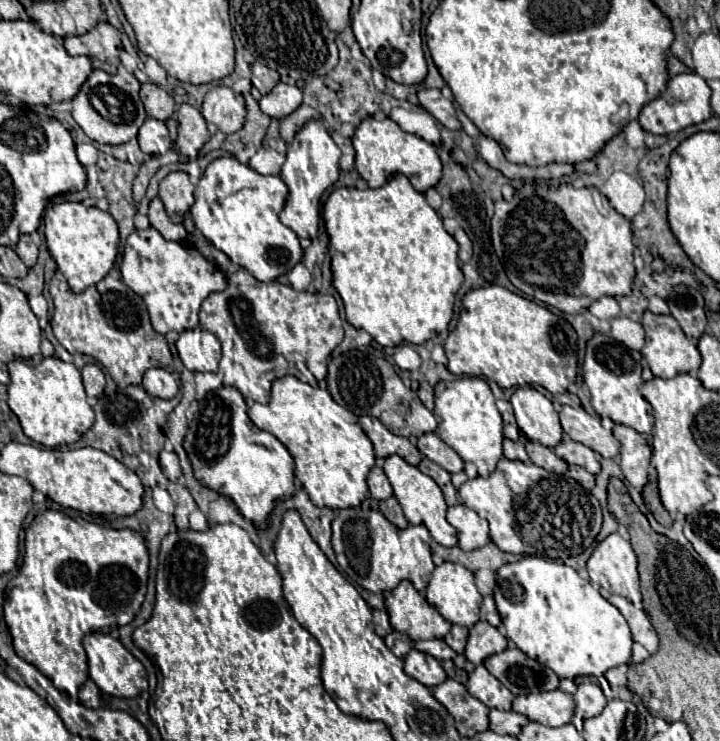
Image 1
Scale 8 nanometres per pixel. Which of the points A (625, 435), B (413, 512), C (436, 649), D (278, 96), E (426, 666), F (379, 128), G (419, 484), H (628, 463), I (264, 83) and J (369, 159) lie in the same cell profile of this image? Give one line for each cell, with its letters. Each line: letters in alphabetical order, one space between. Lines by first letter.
A H
B G
C
D
E
F J
I

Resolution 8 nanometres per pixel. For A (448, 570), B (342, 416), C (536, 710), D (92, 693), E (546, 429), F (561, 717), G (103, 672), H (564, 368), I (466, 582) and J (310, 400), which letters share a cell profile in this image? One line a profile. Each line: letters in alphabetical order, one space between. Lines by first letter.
A I
B J
C F
D
E
G
H

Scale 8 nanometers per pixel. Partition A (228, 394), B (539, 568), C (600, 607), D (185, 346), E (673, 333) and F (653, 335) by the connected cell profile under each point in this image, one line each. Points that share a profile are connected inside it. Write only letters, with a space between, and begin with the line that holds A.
A
B C
D
E F

